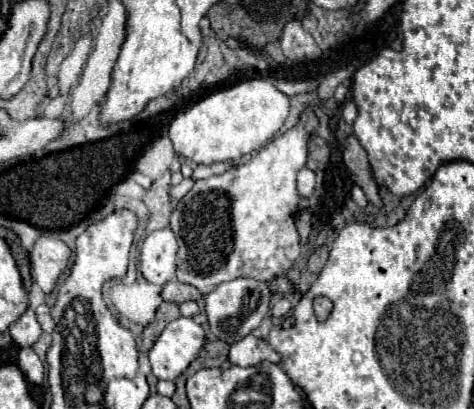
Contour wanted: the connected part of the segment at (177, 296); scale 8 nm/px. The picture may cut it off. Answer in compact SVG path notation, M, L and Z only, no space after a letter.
M174 279L162 287L162 299L180 305L184 301L200 301L202 293L198 289L194 289L192 285L184 285Z

